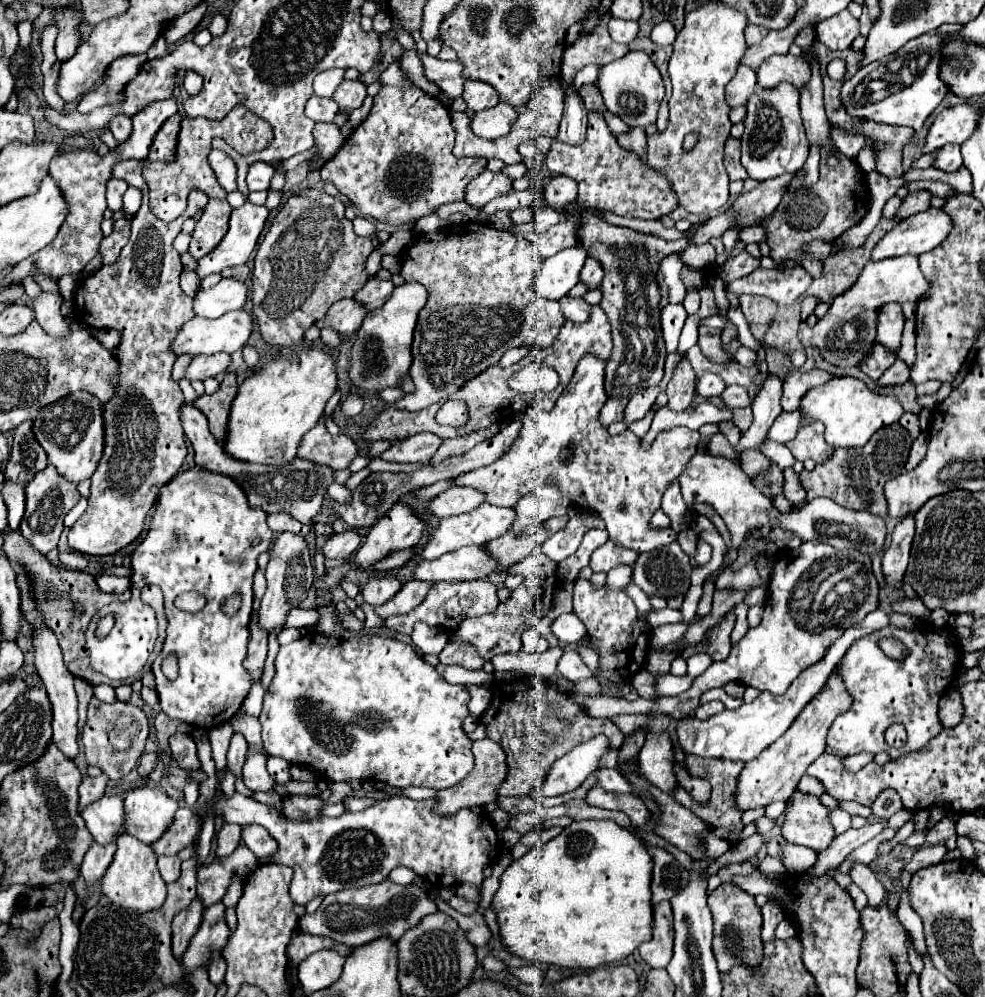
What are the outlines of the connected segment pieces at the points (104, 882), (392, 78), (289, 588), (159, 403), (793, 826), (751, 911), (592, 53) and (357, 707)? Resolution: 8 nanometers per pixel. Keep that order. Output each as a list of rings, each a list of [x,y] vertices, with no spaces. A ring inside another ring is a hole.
[[[123,835],[121,841],[117,841],[115,859],[107,867],[105,875],[101,877],[101,893],[119,907],[135,909],[135,911],[151,911],[155,907],[161,907],[165,901],[165,883],[157,869],[157,857],[151,851],[149,845],[139,843],[139,839]]]
[[[393,61],[379,77],[381,89],[373,97],[373,109],[367,119],[347,137],[339,153],[321,167],[321,179],[337,187],[337,191],[355,205],[363,215],[371,215],[385,223],[411,223],[431,215],[435,207],[451,201],[463,201],[465,187],[471,179],[485,171],[487,161],[481,157],[455,157],[455,131],[451,127],[451,111],[439,99],[429,97],[415,87],[403,73],[399,61]]]
[[[281,533],[273,541],[269,549],[269,565],[265,569],[265,579],[267,579],[267,591],[261,599],[261,611],[259,611],[259,625],[271,633],[277,627],[283,627],[285,615],[293,609],[299,607],[301,601],[307,599],[311,583],[313,583],[313,561],[311,561],[311,551],[309,545],[303,537],[295,533]]]
[[[139,159],[119,161],[113,167],[113,177],[139,187],[143,191],[143,205],[131,219],[131,237],[121,251],[119,263],[101,267],[75,291],[77,321],[87,327],[117,329],[123,333],[115,353],[123,383],[117,387],[115,399],[105,405],[107,447],[91,477],[89,507],[67,535],[67,543],[73,551],[99,557],[121,551],[141,535],[159,489],[181,471],[187,457],[185,433],[179,419],[183,393],[179,383],[171,377],[175,363],[171,339],[195,313],[193,297],[185,295],[179,287],[183,265],[179,253],[173,249],[173,239],[181,231],[183,221],[207,205],[207,195],[201,189],[193,189],[185,213],[165,223],[149,211],[149,187],[143,179],[143,163]]]
[[[795,791],[793,801],[787,807],[787,813],[781,823],[781,835],[789,843],[803,845],[821,853],[835,837],[827,813],[829,809],[823,807],[817,797]]]
[[[731,883],[719,885],[709,895],[709,909],[713,915],[713,955],[717,959],[719,971],[729,971],[731,967],[745,963],[749,967],[757,967],[763,955],[763,939],[761,939],[761,909],[755,905],[755,899],[741,891]]]
[[[609,13],[603,15],[601,25],[597,27],[595,33],[591,35],[581,35],[571,47],[565,49],[563,55],[563,71],[561,71],[561,83],[563,89],[569,87],[569,83],[573,83],[575,73],[589,63],[597,63],[597,65],[605,65],[611,63],[619,57],[623,57],[629,47],[627,45],[619,45],[615,43],[609,35],[607,35],[607,21],[611,19]]]
[[[309,633],[309,635],[303,635],[301,639],[297,639],[289,645],[279,647],[279,653],[275,657],[275,677],[269,685],[269,691],[265,697],[265,707],[259,715],[259,721],[263,725],[261,739],[263,739],[263,747],[269,755],[283,757],[289,763],[307,765],[313,771],[321,773],[327,781],[347,781],[347,779],[371,781],[373,779],[373,781],[383,781],[391,787],[415,785],[415,787],[447,789],[447,787],[459,783],[461,779],[465,779],[465,775],[473,767],[471,739],[467,737],[467,733],[461,727],[463,719],[469,715],[467,703],[469,703],[469,693],[465,691],[465,687],[447,683],[437,673],[437,669],[427,665],[423,661],[423,657],[411,645],[405,645],[405,643],[391,639],[391,637],[373,635],[373,633],[365,633],[359,639],[341,639],[341,637],[327,637],[327,635],[319,635],[319,633]]]

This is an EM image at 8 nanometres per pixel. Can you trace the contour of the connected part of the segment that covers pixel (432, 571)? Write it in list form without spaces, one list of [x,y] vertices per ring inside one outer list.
[[[471,545],[471,547],[461,547],[457,551],[441,555],[431,563],[421,561],[413,569],[413,579],[429,581],[429,583],[473,581],[473,579],[483,579],[491,573],[497,573],[497,571],[495,567],[491,567],[491,559],[487,559],[487,553],[483,551],[483,547]]]

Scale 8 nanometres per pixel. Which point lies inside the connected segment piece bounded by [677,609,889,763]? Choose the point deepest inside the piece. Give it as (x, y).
(739, 735)

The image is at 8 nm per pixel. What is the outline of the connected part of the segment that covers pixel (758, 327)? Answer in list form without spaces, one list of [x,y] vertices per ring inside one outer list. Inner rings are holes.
[[[763,297],[763,303],[743,303],[741,309],[743,309],[743,315],[745,315],[749,327],[751,327],[753,337],[757,341],[761,341],[769,323],[771,323],[771,319],[777,313],[777,305],[771,299]]]

